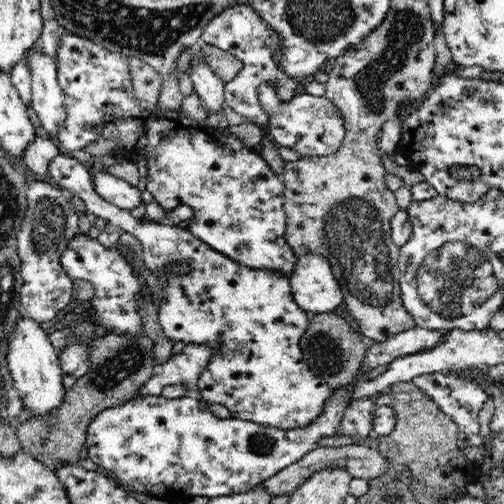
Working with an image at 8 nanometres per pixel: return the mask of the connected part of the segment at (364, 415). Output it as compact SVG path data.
M356 399L350 402L340 424L337 425L336 434L345 434L356 438L374 435L372 432L376 404L374 399Z

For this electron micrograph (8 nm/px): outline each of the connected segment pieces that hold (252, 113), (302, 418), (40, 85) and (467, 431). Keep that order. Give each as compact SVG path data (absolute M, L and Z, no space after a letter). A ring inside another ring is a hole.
M240 4L226 8L220 15L216 15L204 27L201 38L206 44L217 46L226 52L232 53L242 61L240 72L230 81L225 83L224 98L239 115L246 116L247 120L255 125L266 124L269 114L263 110L258 102L258 86L264 82L274 82L277 97L282 102L288 102L300 92L300 78L290 78L273 58L279 47L279 36L267 25L267 22L248 4Z
M60 150L60 154L55 156L50 166L50 181L82 199L91 217L104 218L106 222L120 226L141 243L142 262L149 272L153 272L153 276L160 277L162 302L157 321L164 331L165 338L171 342L181 340L186 344L208 343L210 347L214 347L214 358L200 373L197 382L202 401L208 405L225 405L232 418L248 420L266 427L278 427L285 431L306 427L319 418L327 400L330 399L332 389L309 370L307 361L303 359L301 340L304 331L311 324L311 315L296 305L289 278L236 263L228 259L228 256L213 251L182 227L136 220L129 211L121 210L98 196L94 187L94 168L80 163L65 151ZM178 264L185 266L187 272L180 273L170 267Z
M32 46L25 50L24 62L29 70L31 105L37 114L36 122L54 139L58 126L62 126L68 118L64 108L64 93L57 76L57 64L42 49Z
M444 372L434 374L422 374L411 380L421 391L424 391L430 398L446 413L458 427L457 445L463 450L466 446L482 446L483 437L480 435L480 425L478 425L478 414L489 397L474 382L468 379L456 378L454 375L444 374Z

